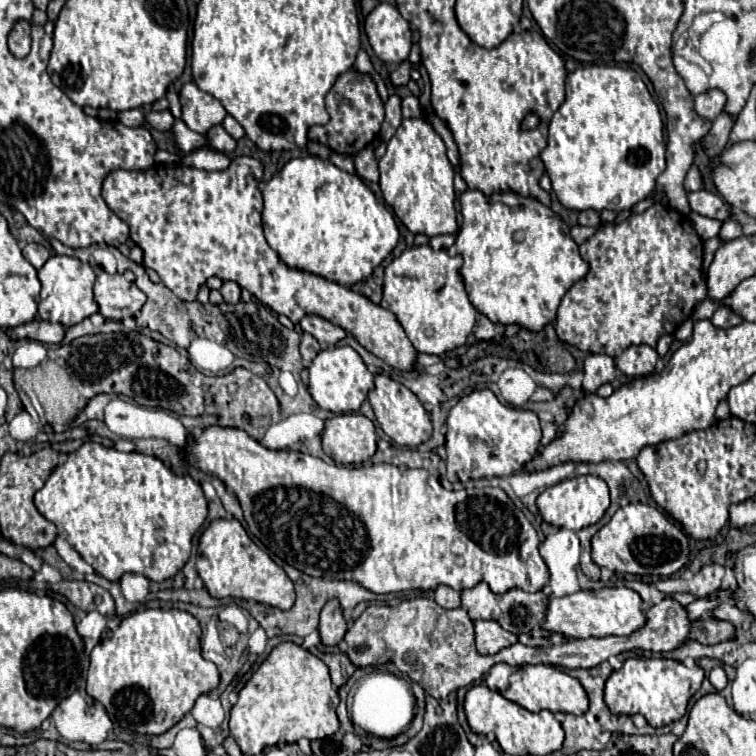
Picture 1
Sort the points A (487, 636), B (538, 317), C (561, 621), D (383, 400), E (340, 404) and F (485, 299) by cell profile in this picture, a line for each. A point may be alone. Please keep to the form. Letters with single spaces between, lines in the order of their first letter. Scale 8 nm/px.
A
B F
C
D
E

